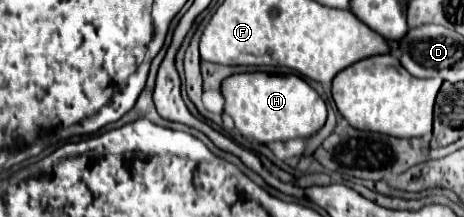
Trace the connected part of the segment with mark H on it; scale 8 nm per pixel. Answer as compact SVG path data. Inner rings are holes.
M262 71L232 75L224 79L222 95L226 99L224 113L234 119L236 129L260 143L310 137L326 123L326 103L298 75L268 75Z

